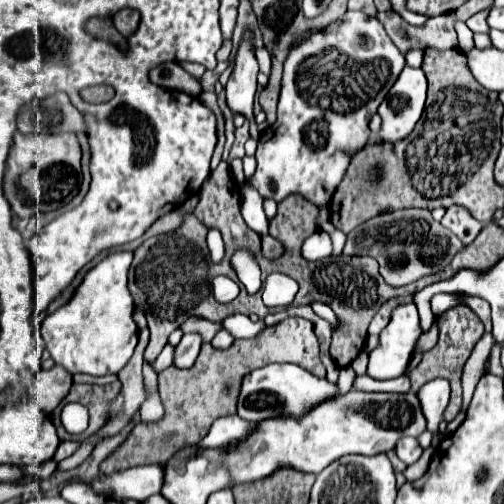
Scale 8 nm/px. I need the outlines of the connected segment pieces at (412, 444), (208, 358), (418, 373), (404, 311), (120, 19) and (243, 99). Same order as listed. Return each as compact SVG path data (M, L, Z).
M401 438L401 442L397 442L397 446L395 446L395 452L397 452L399 460L403 460L405 464L413 464L419 460L423 450L415 438Z
M287 318L277 326L265 328L255 338L235 340L225 350L213 348L211 343L203 343L199 360L193 368L179 370L171 366L159 374L159 396L165 406L165 416L159 422L149 422L149 426L143 420L135 424L127 440L101 462L99 470L103 474L111 474L113 470L119 472L133 466L167 462L183 446L199 442L209 432L209 424L213 424L213 420L237 412L239 384L245 374L265 364L287 360L293 360L293 364L309 370L311 374L319 374L319 378L325 378L325 368L319 362L313 324L309 320Z
M451 308L451 310L437 316L437 326L439 326L437 344L429 352L423 354L423 360L419 362L417 368L410 372L409 378L411 391L415 394L429 380L435 378L449 380L449 384L451 384L451 400L449 400L449 406L445 408L443 418L445 418L445 422L451 422L457 416L457 412L461 410L461 372L463 372L463 366L465 366L473 346L483 336L483 324L479 322L477 314L471 308Z
M403 304L393 310L389 326L379 336L379 346L369 352L367 376L391 380L405 372L413 348L421 336L415 304Z
M119 10L113 14L113 24L121 32L121 35L127 38L138 28L139 12L137 10Z
M251 34L243 36L243 42L239 46L233 74L225 86L227 106L233 114L243 114L247 120L253 120L253 98L257 90L257 72L259 64L253 54L251 46Z

